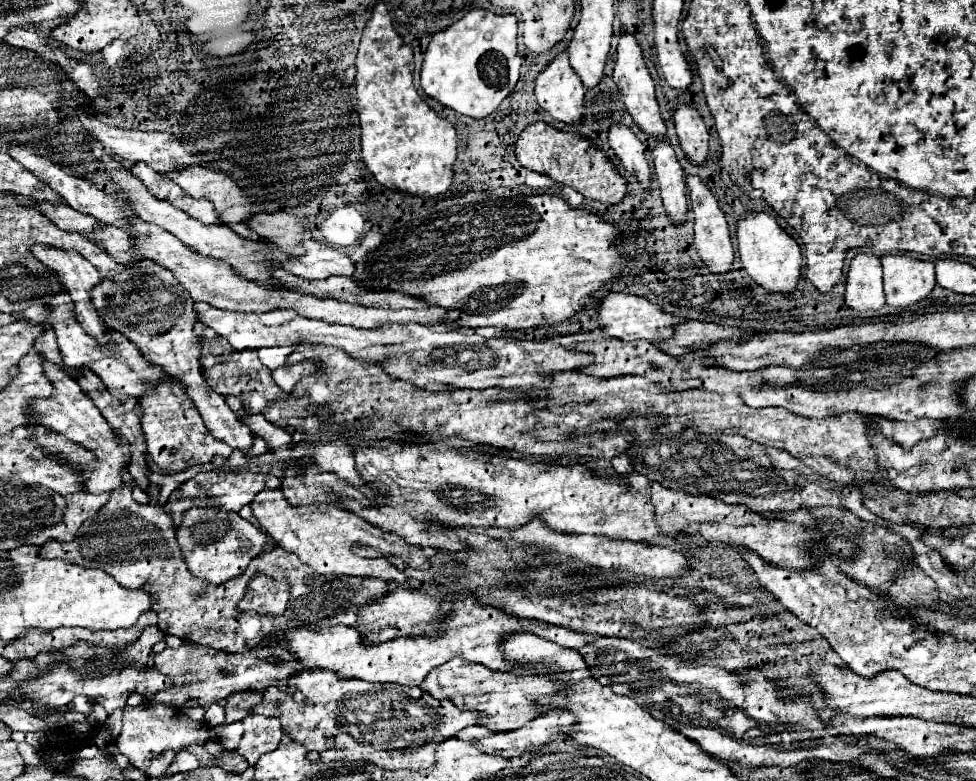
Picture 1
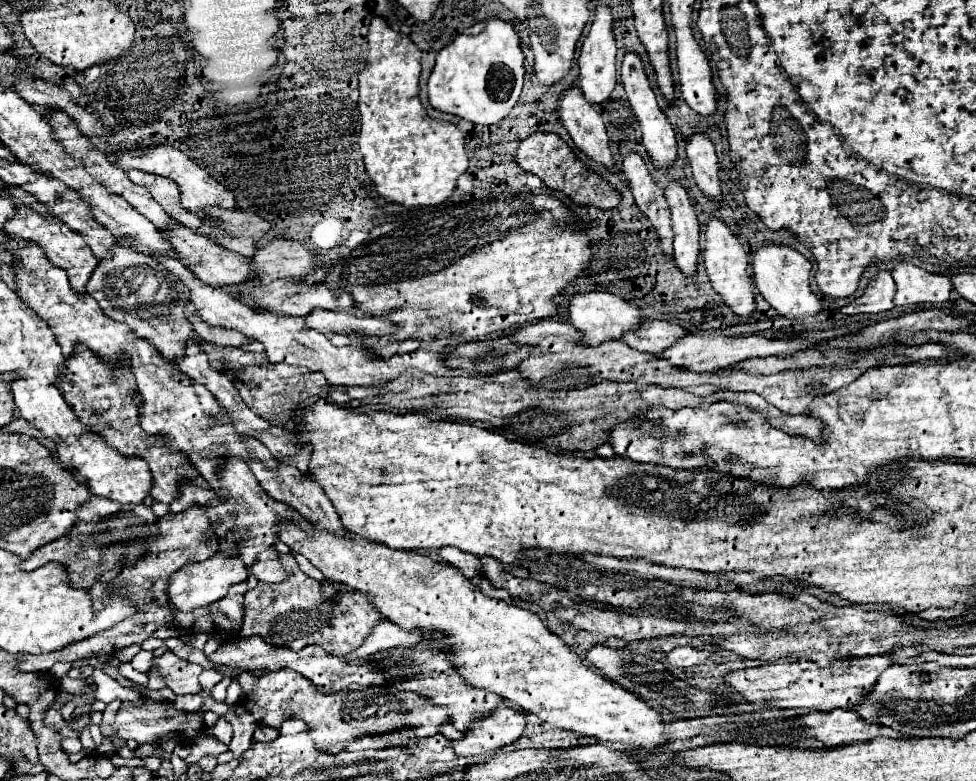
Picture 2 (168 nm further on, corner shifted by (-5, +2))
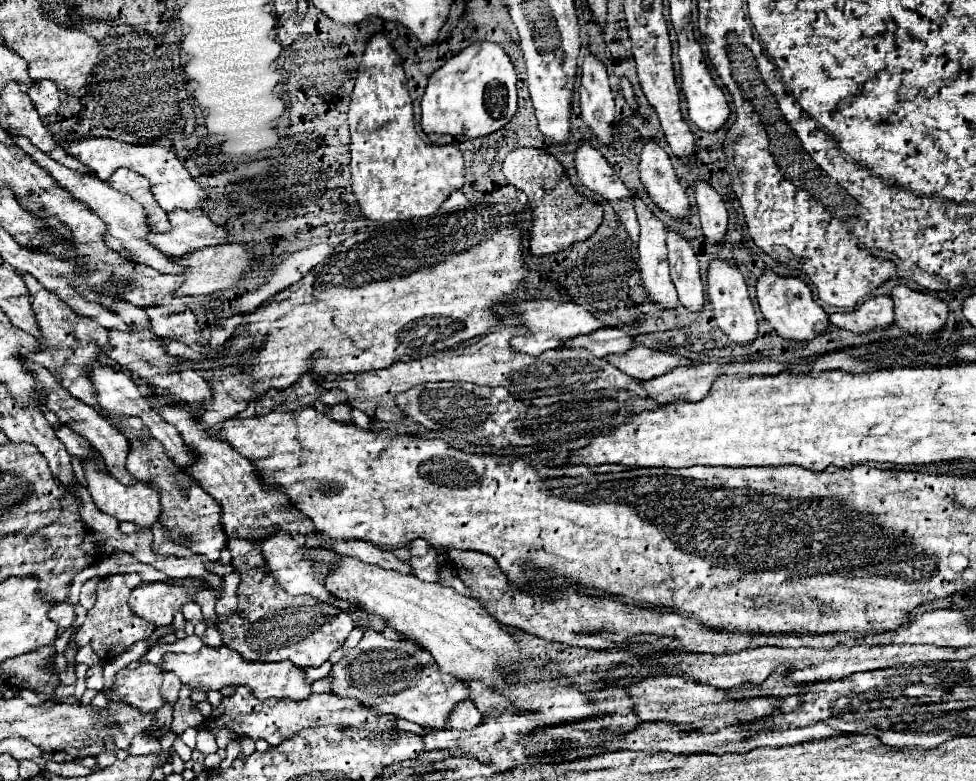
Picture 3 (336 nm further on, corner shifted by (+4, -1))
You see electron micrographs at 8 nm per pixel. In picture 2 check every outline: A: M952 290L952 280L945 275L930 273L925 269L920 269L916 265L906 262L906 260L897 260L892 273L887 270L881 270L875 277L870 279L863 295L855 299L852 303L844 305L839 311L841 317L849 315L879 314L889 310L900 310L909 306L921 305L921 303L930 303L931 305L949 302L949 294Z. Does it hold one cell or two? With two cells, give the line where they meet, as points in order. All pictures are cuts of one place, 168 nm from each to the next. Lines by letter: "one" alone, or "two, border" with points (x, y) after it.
A: two, border (892, 273), (892, 279), (895, 283), (893, 304), (896, 308)

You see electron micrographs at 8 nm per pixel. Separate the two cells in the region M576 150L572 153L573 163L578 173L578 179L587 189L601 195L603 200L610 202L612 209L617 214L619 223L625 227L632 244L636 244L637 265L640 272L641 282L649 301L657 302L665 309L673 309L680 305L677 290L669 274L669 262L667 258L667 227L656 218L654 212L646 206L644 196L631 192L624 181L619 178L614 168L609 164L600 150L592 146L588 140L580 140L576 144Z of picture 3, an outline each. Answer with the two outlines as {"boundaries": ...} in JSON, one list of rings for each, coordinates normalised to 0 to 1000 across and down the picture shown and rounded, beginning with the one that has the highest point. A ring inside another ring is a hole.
{"boundaries":[[[[594,179],[594,182],[590,184],[589,191],[586,198],[587,209],[589,209],[589,215],[592,222],[592,229],[594,229],[594,233],[600,242],[602,241],[613,247],[618,256],[625,259],[627,268],[629,268],[630,274],[632,274],[634,286],[640,291],[645,310],[652,312],[655,305],[655,286],[650,268],[648,246],[642,241],[639,232],[634,228],[632,220],[629,219],[629,215],[627,215],[617,195],[607,187],[607,183],[602,179]]],[[[648,246],[650,268],[655,286],[655,305],[652,311],[653,339],[656,348],[657,361],[661,375],[665,379],[665,385],[673,387],[681,396],[690,396],[697,391],[694,371],[685,351],[685,335],[683,330],[683,291],[672,279],[670,271],[662,264],[660,251]]]]}

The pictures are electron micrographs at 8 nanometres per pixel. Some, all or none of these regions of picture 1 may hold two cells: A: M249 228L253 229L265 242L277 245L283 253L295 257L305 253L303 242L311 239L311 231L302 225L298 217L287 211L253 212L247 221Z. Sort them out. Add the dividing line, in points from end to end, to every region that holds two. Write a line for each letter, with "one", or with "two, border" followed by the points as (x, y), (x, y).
A: one

